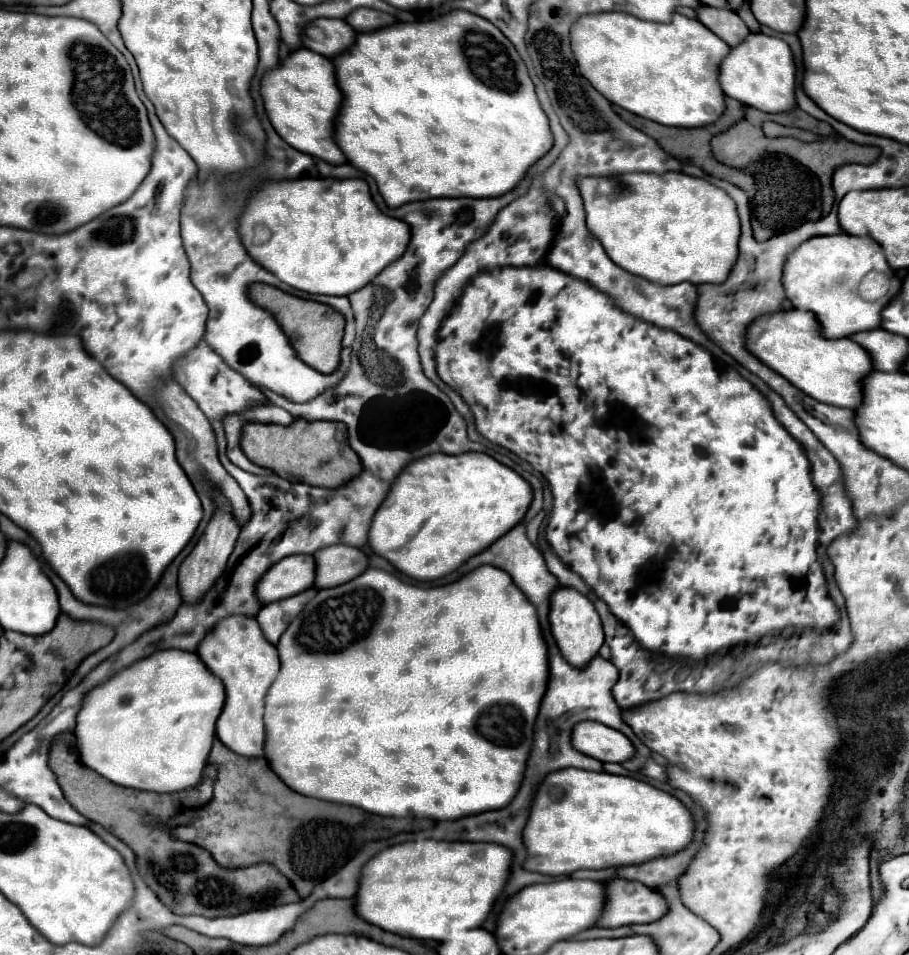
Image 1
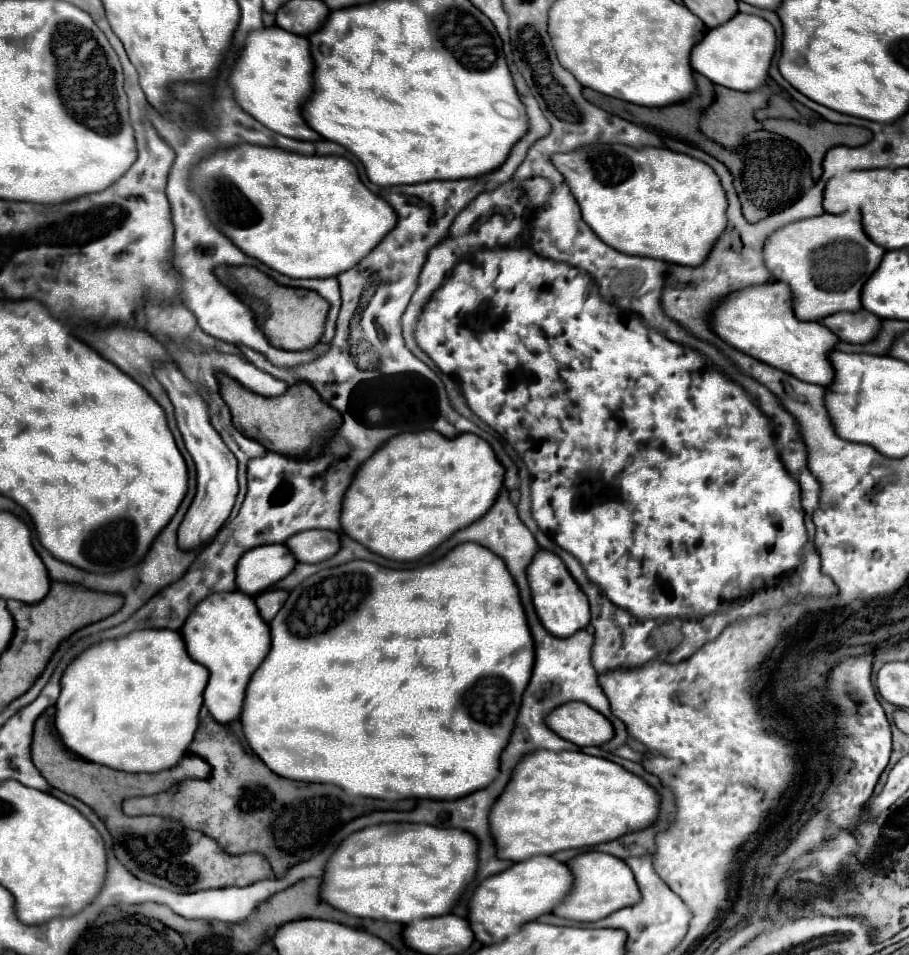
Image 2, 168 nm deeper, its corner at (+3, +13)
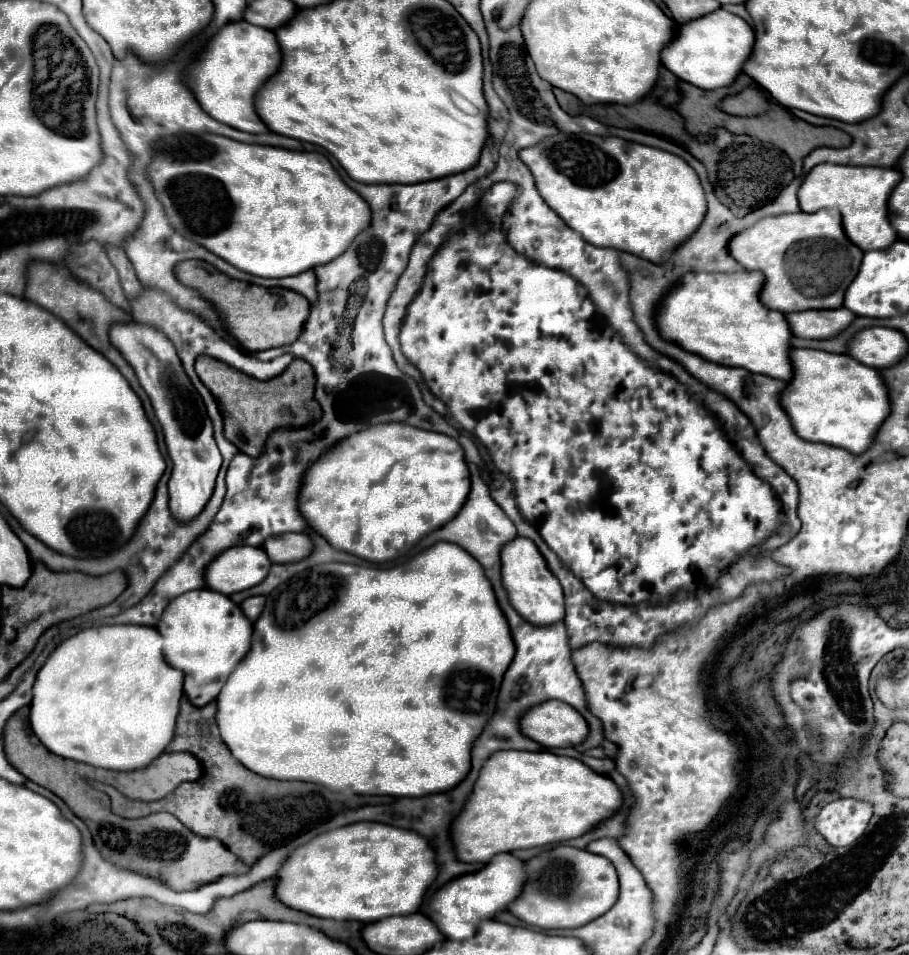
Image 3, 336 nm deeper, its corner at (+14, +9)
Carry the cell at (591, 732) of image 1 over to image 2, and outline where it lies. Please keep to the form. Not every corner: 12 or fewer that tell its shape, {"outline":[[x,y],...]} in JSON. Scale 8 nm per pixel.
{"outline":[[584,702],[554,708],[544,722],[580,748],[614,736],[612,724]]}

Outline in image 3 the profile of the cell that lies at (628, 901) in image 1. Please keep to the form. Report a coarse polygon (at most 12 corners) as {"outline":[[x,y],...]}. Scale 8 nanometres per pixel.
{"outline":[[561,844],[531,858],[509,912],[543,930],[617,902],[617,870]]}

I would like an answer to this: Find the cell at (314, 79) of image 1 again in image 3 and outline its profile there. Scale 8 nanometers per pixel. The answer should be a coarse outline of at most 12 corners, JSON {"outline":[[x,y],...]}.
{"outline":[[231,22],[189,68],[215,120],[261,134],[253,96],[277,72],[273,32]]}

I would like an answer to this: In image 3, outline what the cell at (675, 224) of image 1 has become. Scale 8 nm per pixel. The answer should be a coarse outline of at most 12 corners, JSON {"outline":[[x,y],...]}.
{"outline":[[615,136],[519,154],[593,246],[661,264],[705,218],[697,172]]}

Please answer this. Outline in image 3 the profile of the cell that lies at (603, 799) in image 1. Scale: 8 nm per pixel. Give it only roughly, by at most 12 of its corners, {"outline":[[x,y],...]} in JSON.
{"outline":[[503,750],[453,822],[461,862],[579,838],[623,792],[577,758]]}

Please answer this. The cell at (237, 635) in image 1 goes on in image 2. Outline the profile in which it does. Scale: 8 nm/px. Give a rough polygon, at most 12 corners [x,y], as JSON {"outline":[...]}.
{"outline":[[216,592],[180,632],[210,672],[206,708],[236,720],[270,648],[254,598]]}

